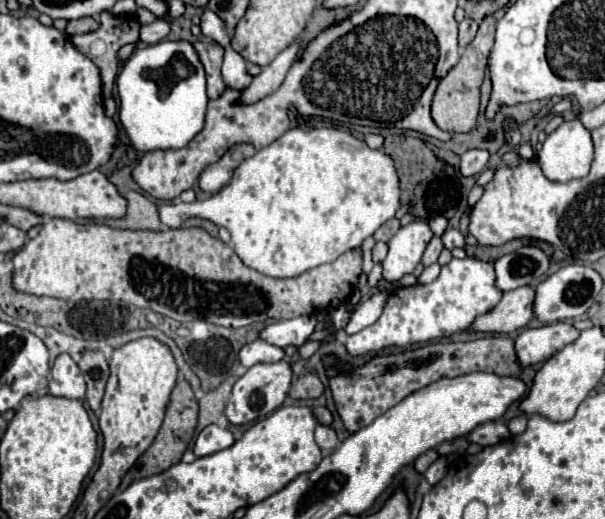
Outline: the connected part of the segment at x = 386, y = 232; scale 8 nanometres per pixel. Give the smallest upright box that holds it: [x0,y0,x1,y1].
[375,219,399,241]

